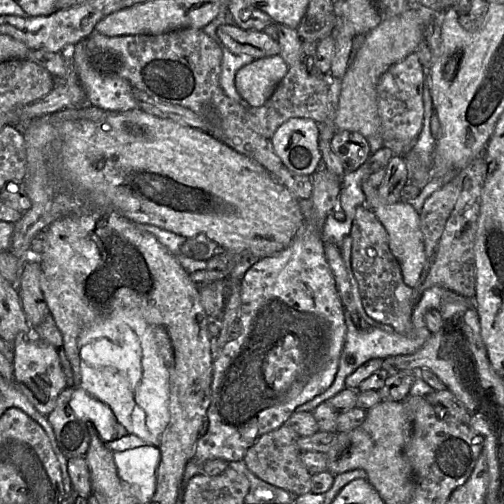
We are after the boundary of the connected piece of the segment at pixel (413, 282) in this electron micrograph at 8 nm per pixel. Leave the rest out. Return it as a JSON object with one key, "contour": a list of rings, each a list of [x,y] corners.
{"contour":[[[367,179],[363,183],[363,192],[365,194],[366,207],[375,214],[387,231],[389,247],[400,264],[404,283],[414,290],[420,280],[426,262],[424,238],[419,224],[419,213],[411,205],[401,201],[395,204],[384,204],[379,197],[378,190],[372,187]]]}

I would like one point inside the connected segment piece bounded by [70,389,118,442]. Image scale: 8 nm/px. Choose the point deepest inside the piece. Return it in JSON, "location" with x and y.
{"location":[89,409]}

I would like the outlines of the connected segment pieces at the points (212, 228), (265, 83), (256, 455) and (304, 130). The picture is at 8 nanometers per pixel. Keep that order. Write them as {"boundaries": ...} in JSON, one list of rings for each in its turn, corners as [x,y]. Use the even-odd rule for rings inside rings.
{"boundaries":[[[[62,109],[33,119],[23,133],[26,142],[27,168],[23,178],[26,192],[32,202],[30,209],[23,212],[21,218],[14,224],[9,252],[18,258],[28,260],[31,240],[38,231],[45,230],[55,220],[76,213],[83,213],[95,209],[112,209],[134,223],[149,224],[167,231],[179,234],[186,238],[204,235],[216,242],[220,249],[233,255],[250,255],[263,258],[279,253],[296,237],[304,223],[304,216],[299,205],[299,199],[279,184],[262,165],[248,156],[238,153],[209,133],[200,129],[186,126],[170,119],[164,119],[146,113],[140,109],[131,109],[119,112],[108,112],[101,120],[92,121],[79,118],[77,109]],[[53,160],[59,172],[65,176],[76,188],[75,194],[57,194],[49,186],[49,163]]],[[[279,55],[254,59],[237,71],[236,89],[247,106],[260,107],[272,96],[288,69]]],[[[287,424],[276,430],[262,435],[259,440],[251,446],[243,462],[248,470],[260,480],[284,489],[297,496],[311,492],[311,474],[301,460],[302,451],[298,447],[299,435]]],[[[292,118],[271,138],[275,153],[284,166],[299,175],[310,175],[322,166],[318,145],[319,124],[308,118]]]]}

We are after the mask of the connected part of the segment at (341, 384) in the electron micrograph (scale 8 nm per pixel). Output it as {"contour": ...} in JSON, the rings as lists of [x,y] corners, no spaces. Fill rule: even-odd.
{"contour":[[[347,235],[344,238],[343,243],[341,245],[341,253],[343,256],[346,270],[349,271],[351,276],[351,281],[352,281],[351,290],[354,296],[354,301],[350,300],[350,303],[347,305],[348,312],[344,313],[346,334],[344,337],[343,349],[339,359],[338,370],[335,375],[335,379],[333,383],[325,391],[318,394],[313,399],[298,406],[295,412],[303,412],[303,411],[312,412],[318,405],[331,399],[340,391],[344,390],[346,388],[345,387],[346,378],[362,364],[375,358],[384,359],[390,356],[411,355],[416,351],[418,351],[425,344],[425,342],[429,339],[431,335],[431,333],[428,331],[427,328],[423,328],[423,331],[414,331],[414,329],[412,329],[412,331],[409,332],[408,334],[404,334],[404,335],[399,334],[393,331],[393,328],[391,326],[377,322],[371,317],[369,317],[362,305],[358,283],[352,269],[352,238],[350,235]],[[352,313],[357,313],[360,316],[361,321],[359,326],[357,326],[353,322]],[[371,324],[388,329],[390,332],[385,332],[378,328],[371,327],[370,326]]]}

